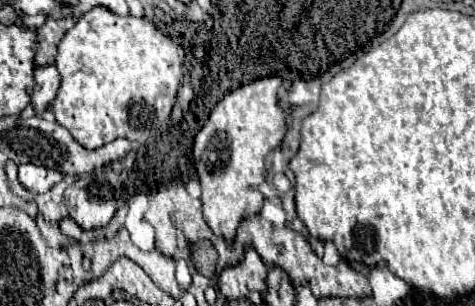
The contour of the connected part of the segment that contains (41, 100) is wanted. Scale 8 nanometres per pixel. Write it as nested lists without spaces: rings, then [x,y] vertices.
[[[55,65],[35,69],[35,89],[31,93],[31,105],[37,115],[45,113],[45,109],[53,103],[57,89],[59,89],[59,81],[61,81],[61,77],[59,77]]]

